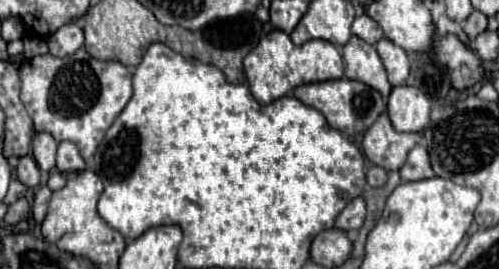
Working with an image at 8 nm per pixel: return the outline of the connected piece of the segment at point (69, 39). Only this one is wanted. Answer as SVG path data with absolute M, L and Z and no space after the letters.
M73 22L65 24L47 38L47 46L53 56L75 54L83 46L83 30Z

